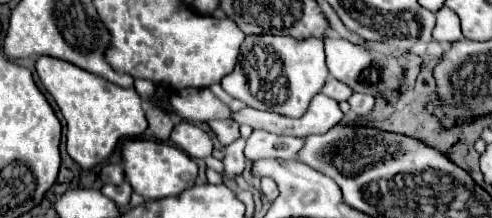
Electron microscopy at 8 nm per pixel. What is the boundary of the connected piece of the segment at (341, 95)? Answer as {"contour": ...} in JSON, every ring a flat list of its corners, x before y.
{"contour":[[333,76,327,78,327,82,325,82,325,86,323,86,321,92,323,92,325,96,337,100,337,102,347,100,347,98,353,94,353,90,351,90,347,84,343,84,341,80,337,80,337,78,333,78]]}

